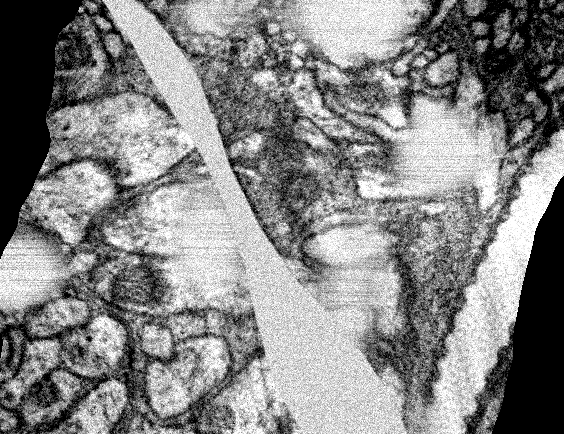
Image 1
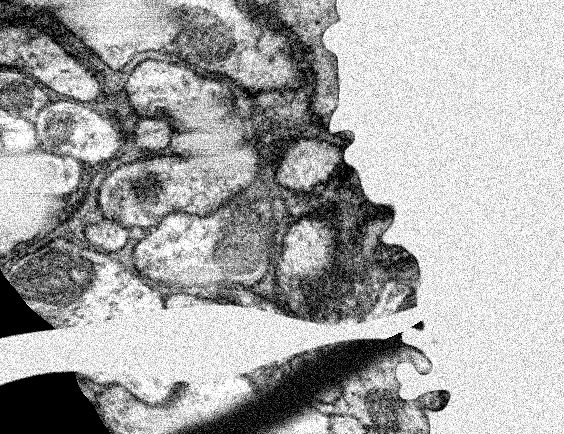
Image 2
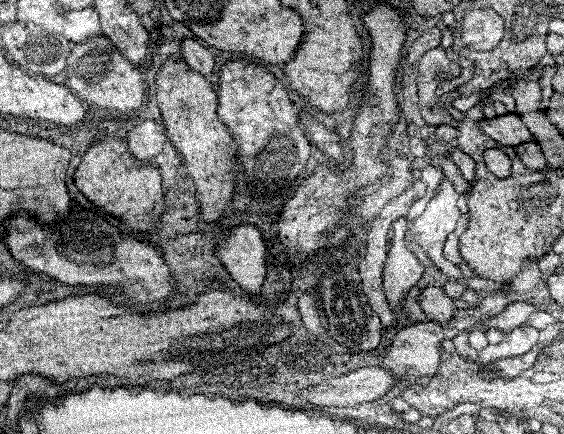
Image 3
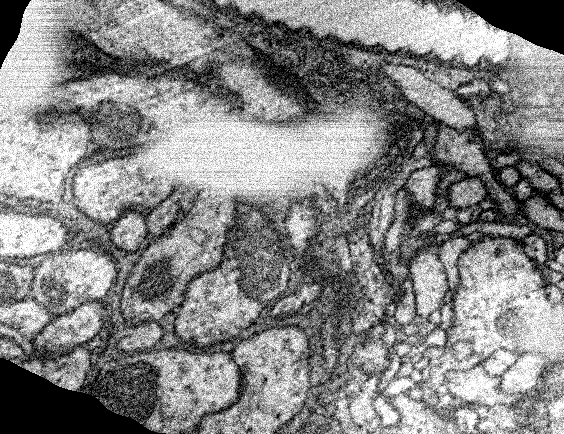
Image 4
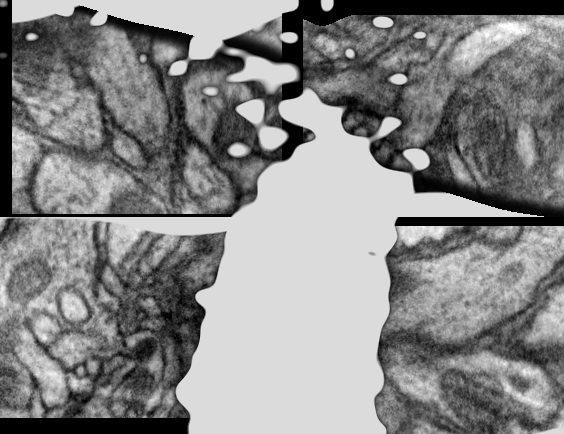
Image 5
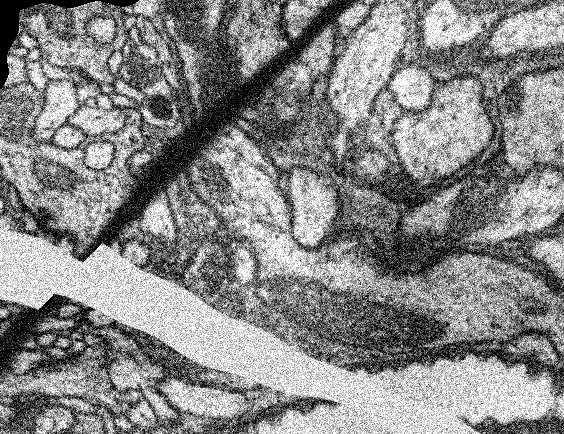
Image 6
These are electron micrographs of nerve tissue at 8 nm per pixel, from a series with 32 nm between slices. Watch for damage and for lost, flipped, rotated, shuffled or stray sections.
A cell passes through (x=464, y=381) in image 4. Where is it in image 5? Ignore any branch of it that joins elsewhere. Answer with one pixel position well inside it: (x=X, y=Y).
(x=72, y=348)

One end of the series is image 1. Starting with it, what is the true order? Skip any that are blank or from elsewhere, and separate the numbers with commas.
1, 4, 2, 3, 5, 6

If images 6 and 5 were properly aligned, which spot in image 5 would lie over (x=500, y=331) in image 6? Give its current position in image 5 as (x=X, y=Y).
(x=473, y=255)

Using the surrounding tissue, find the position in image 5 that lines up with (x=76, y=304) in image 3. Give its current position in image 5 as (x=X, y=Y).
(x=472, y=326)

